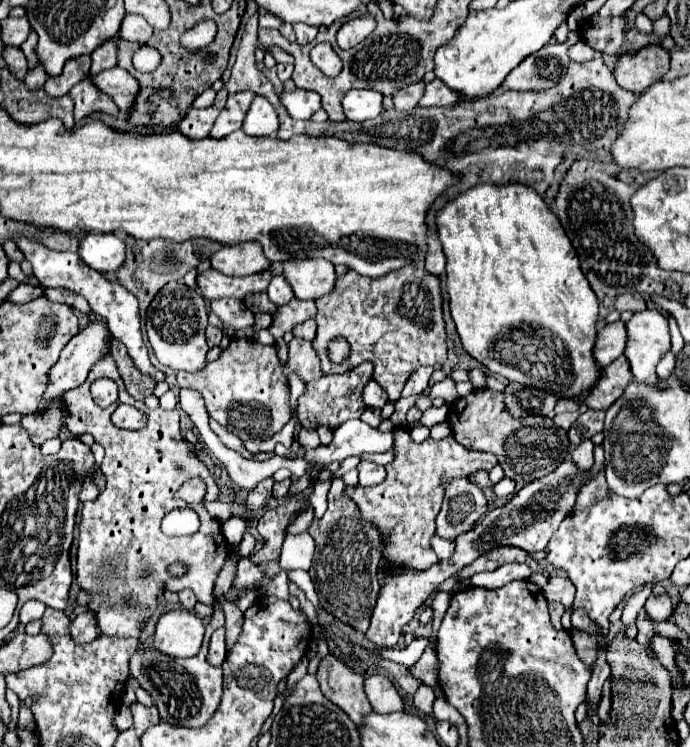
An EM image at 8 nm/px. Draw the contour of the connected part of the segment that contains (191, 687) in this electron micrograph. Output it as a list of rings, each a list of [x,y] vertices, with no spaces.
[[[214,592],[214,614],[210,622],[205,626],[205,634],[202,648],[192,658],[172,658],[166,654],[160,654],[156,650],[144,650],[144,654],[134,654],[130,660],[130,676],[136,678],[136,682],[150,692],[154,704],[160,710],[160,718],[174,726],[186,726],[186,728],[200,728],[214,716],[218,710],[218,704],[222,700],[224,680],[222,680],[222,668],[214,668],[206,662],[206,652],[213,632],[224,626],[224,612],[217,601]]]

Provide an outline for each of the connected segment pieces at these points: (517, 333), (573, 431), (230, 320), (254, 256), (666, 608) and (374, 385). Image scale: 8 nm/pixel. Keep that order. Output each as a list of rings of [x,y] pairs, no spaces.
[[[480,184],[472,190],[466,190],[452,202],[448,202],[436,216],[438,224],[438,236],[444,246],[448,264],[448,294],[450,294],[450,312],[456,322],[456,330],[460,334],[464,350],[482,362],[490,372],[504,376],[506,380],[526,384],[532,388],[542,388],[544,392],[550,392],[558,398],[586,398],[590,388],[598,382],[598,376],[602,376],[602,366],[594,362],[594,340],[596,340],[596,324],[598,324],[598,298],[594,296],[594,290],[590,288],[586,276],[580,270],[578,256],[574,252],[574,246],[570,244],[564,228],[560,226],[560,220],[554,216],[554,212],[548,210],[544,200],[524,184],[510,184],[510,186],[492,186],[492,184]]]
[[[586,410],[584,414],[580,414],[578,420],[572,424],[572,428],[568,430],[570,442],[578,446],[584,438],[592,438],[594,434],[602,432],[604,414],[606,414],[604,410]]]
[[[222,298],[222,300],[214,300],[210,304],[210,308],[222,320],[224,328],[242,330],[242,328],[248,328],[254,324],[254,314],[250,308],[244,306],[244,302]]]
[[[242,242],[236,246],[222,246],[210,258],[212,268],[230,276],[250,276],[270,268],[262,246],[258,242]]]
[[[650,596],[646,600],[646,612],[650,614],[652,620],[668,620],[674,612],[670,596]]]
[[[370,380],[364,388],[364,402],[366,406],[372,406],[372,408],[382,408],[386,404],[388,396],[384,392],[384,388],[376,382],[376,380]]]

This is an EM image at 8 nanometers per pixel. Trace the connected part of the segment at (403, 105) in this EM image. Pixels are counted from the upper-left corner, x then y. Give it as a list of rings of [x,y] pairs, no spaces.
[[[418,82],[418,84],[410,84],[410,88],[402,88],[402,92],[398,92],[394,96],[394,106],[398,110],[414,110],[418,108],[418,100],[422,100],[422,92],[424,92],[426,84]]]

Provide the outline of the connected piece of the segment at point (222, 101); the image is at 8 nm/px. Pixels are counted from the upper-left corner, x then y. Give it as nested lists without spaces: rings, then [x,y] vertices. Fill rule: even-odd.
[[[222,88],[216,94],[216,100],[214,100],[214,104],[210,108],[204,108],[204,110],[190,108],[186,112],[186,116],[182,118],[182,122],[178,124],[180,132],[184,136],[188,136],[188,138],[194,138],[194,140],[202,140],[202,138],[210,136],[214,120],[218,118],[220,110],[226,106],[226,100],[228,100],[228,92],[226,92],[226,88]]]

